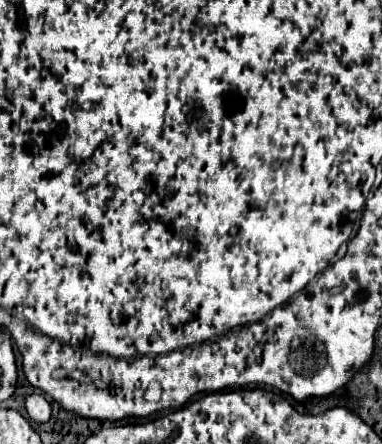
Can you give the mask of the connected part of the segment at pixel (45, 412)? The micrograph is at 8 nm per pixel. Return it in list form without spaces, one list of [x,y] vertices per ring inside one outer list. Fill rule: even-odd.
[[[31,394],[31,396],[27,396],[25,406],[27,406],[29,418],[35,420],[35,422],[47,422],[49,416],[51,416],[51,406],[45,400],[43,394]]]

